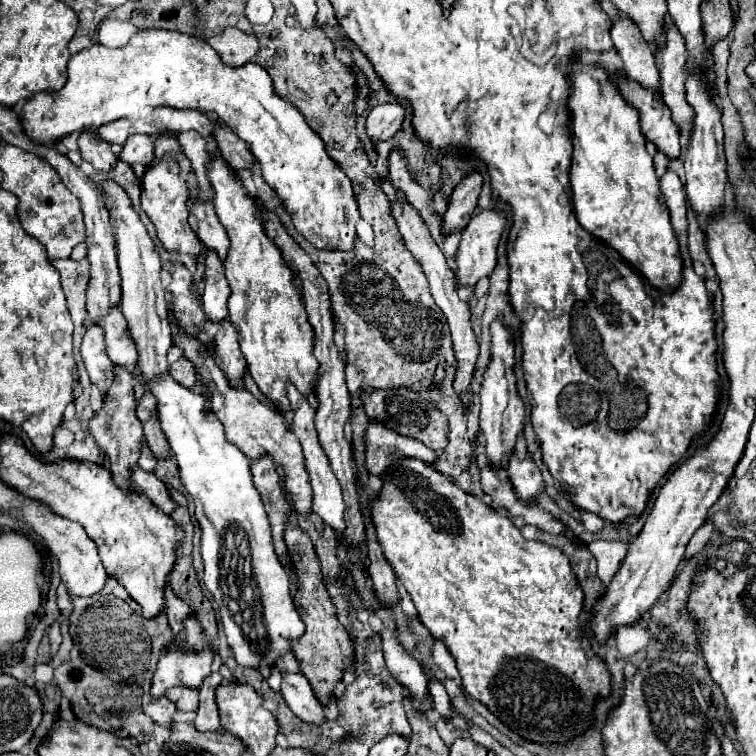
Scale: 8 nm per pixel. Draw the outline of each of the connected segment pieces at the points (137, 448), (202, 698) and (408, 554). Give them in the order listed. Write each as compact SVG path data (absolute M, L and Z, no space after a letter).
M115 366L115 380L111 390L105 396L101 412L91 420L89 424L91 434L95 436L95 442L101 448L101 454L105 454L111 460L111 474L115 482L123 488L131 486L131 466L137 464L139 452L141 452L141 440L143 440L143 428L135 414L135 396L133 396L133 376L129 370Z
M203 684L199 688L199 710L193 724L199 732L223 732L215 702L215 688L209 684Z
M403 458L403 462L393 462L383 476L383 490L379 494L379 500L371 504L371 518L375 522L375 532L377 540L385 552L385 558L393 566L395 574L401 578L405 590L411 594L413 604L417 608L419 620L427 626L427 630L433 634L433 638L441 640L451 656L457 662L457 670L461 674L461 682L465 692L485 704L505 726L509 726L513 732L517 732L521 738L551 746L551 744L569 744L571 740L583 736L587 728L595 724L595 706L599 700L609 698L611 694L611 674L605 666L605 662L593 652L591 640L587 634L581 632L579 628L579 614L585 604L585 594L577 582L575 572L569 566L569 558L559 550L549 544L537 542L537 540L525 540L519 532L519 528L505 516L501 516L497 510L487 506L481 498L471 496L463 492L457 484L453 484L447 476L437 472L433 466L413 460L413 458Z

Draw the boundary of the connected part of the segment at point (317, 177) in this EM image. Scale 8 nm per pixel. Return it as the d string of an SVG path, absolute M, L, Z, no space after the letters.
M141 30L121 48L93 44L73 54L67 72L67 84L55 96L39 92L19 110L23 132L35 144L53 148L63 136L81 132L82 126L96 133L93 128L121 119L132 122L111 124L105 142L111 136L111 144L123 144L131 134L155 136L165 130L177 134L197 130L211 140L217 126L215 118L219 118L249 144L251 154L261 164L265 182L283 200L295 228L313 246L323 248L325 242L337 238L337 250L351 250L355 224L361 218L351 180L331 160L323 140L309 128L305 116L273 92L273 80L263 66L249 62L233 68L203 38L183 32Z

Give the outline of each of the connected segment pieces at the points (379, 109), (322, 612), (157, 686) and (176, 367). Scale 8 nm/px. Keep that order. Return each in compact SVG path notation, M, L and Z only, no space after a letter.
M387 102L379 104L369 110L367 116L367 134L373 142L389 140L393 138L405 120L405 108L399 102Z
M287 524L287 530L285 530L285 540L287 540L287 548L289 548L289 554L295 562L295 574L301 582L297 594L295 594L295 606L301 614L301 620L305 622L307 630L305 634L295 640L293 644L293 652L299 660L299 666L305 674L305 678L309 680L315 696L319 698L321 704L329 704L333 692L335 692L335 686L337 682L343 680L343 674L345 674L345 664L343 664L343 658L349 658L351 664L355 662L355 648L353 648L353 640L349 636L349 632L343 628L343 624L337 620L337 612L335 612L335 606L331 602L331 596L327 592L327 584L323 580L323 574L321 574L321 568L317 564L317 556L315 556L315 548L311 544L311 538L299 530L299 528L293 528L291 524Z
M191 614L191 618L185 620L185 630L179 636L175 636L175 642L159 658L157 670L155 670L153 680L151 680L151 690L149 690L151 698L161 698L166 690L175 686L199 688L199 684L211 674L213 658L215 658L215 652L213 652L211 644L203 638L203 632L201 632L197 618Z
M179 358L175 364L169 366L169 376L173 380L177 380L181 386L185 388L193 388L195 386L195 366L187 360L187 358Z

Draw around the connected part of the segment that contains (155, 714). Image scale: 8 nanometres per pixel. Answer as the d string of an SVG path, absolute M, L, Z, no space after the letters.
M169 700L169 704L143 704L143 712L155 722L155 724L159 724L159 726L167 726L167 728L171 728L171 724L173 724L173 714L177 712L177 706Z

